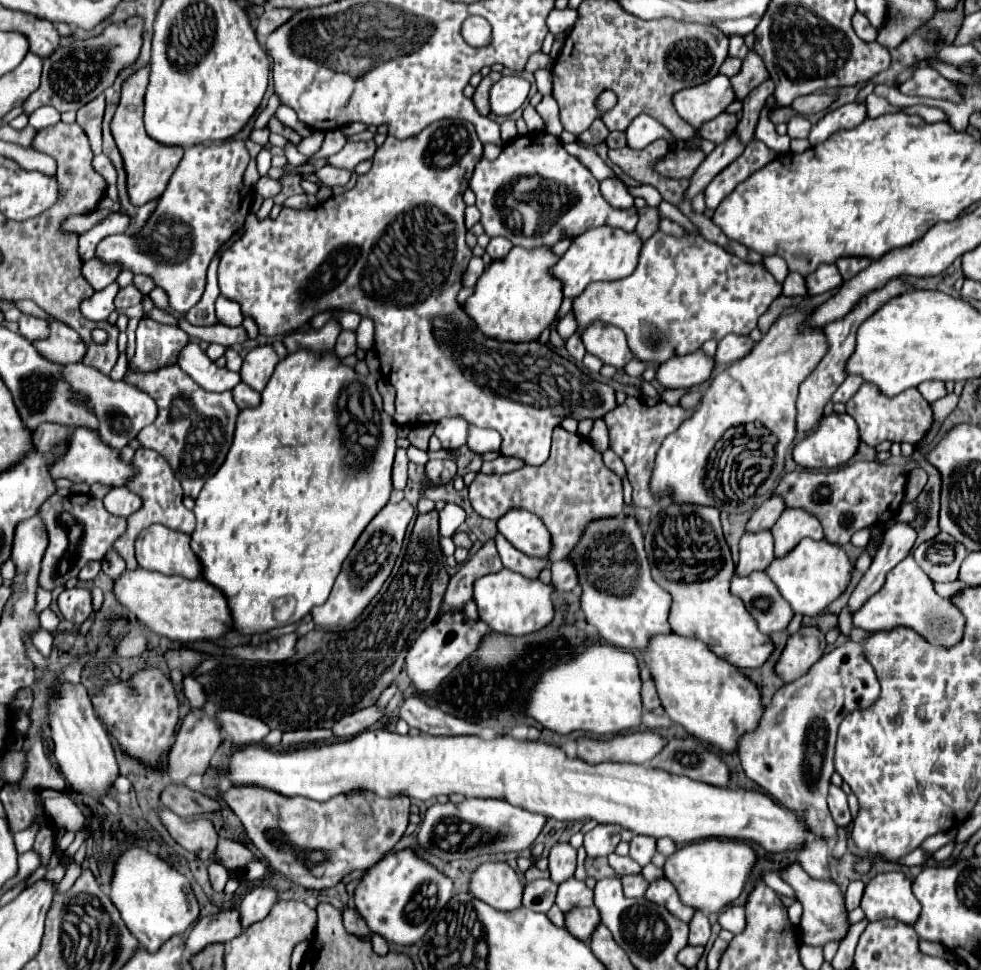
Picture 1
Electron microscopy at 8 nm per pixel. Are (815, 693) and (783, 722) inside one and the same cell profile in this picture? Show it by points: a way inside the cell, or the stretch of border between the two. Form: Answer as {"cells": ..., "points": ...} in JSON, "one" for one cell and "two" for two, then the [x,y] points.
{"cells":"one","points":[[797,706]]}

